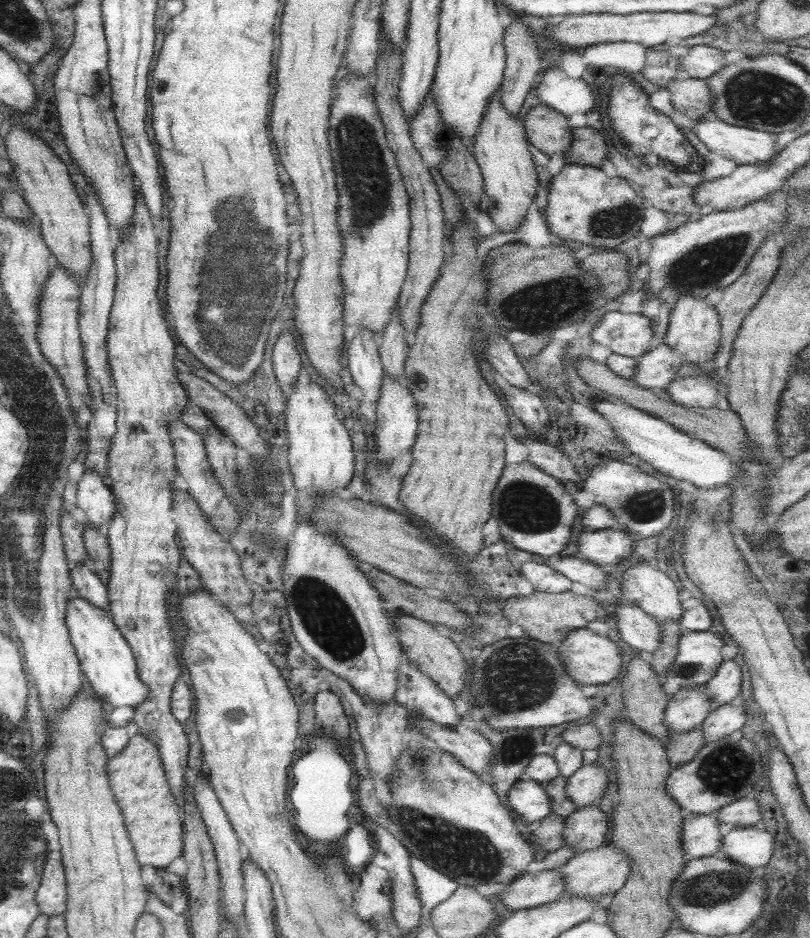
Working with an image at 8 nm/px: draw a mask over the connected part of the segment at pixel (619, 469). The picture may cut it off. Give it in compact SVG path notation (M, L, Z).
M607 460L595 464L587 476L580 481L579 489L593 496L593 504L586 508L581 516L584 532L603 529L621 529L633 536L632 540L649 538L659 534L668 526L673 516L673 494L667 484L657 478L641 472L631 464L623 464L619 460Z

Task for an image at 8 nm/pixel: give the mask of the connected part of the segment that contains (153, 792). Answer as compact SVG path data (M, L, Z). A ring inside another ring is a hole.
M130 732L123 750L107 759L106 775L111 794L121 811L123 825L125 825L125 831L127 831L137 863L141 867L167 868L173 859L182 855L183 826L179 821L179 806L165 780L165 773L155 745L139 733Z

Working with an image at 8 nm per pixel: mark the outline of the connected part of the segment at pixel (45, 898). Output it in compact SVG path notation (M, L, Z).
M57 838L47 840L47 852L44 855L45 862L42 862L39 886L35 890L35 904L39 907L39 915L47 917L57 916L65 910L67 892L65 889L65 872L61 865L60 847L57 846Z

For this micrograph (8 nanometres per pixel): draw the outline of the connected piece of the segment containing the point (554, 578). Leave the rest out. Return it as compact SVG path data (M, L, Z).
M538 559L522 562L517 571L531 583L535 591L549 594L569 591L571 581Z

